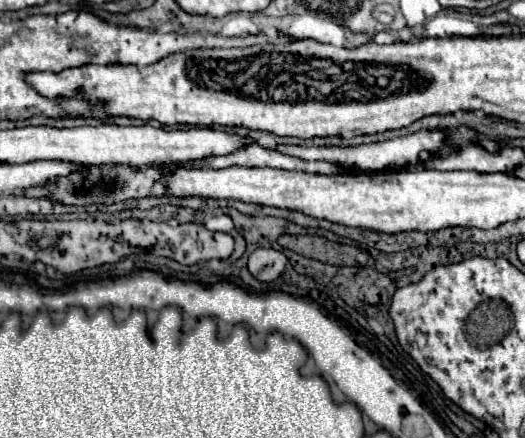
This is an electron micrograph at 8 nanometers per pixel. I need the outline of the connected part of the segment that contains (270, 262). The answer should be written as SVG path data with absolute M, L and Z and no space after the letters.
M260 247L256 249L248 259L248 271L258 281L274 281L286 267L288 259L282 251L276 251L272 247Z

